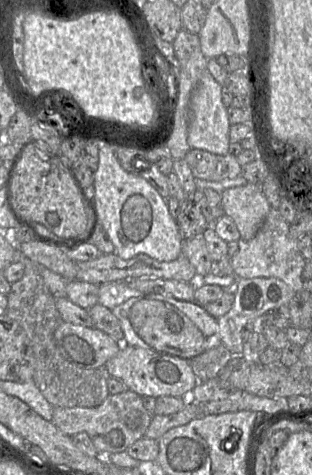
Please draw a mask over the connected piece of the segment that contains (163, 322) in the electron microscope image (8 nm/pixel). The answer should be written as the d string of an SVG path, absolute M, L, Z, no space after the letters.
M140 299L130 309L130 323L150 348L186 360L205 351L205 337L196 325L173 305L155 299Z

